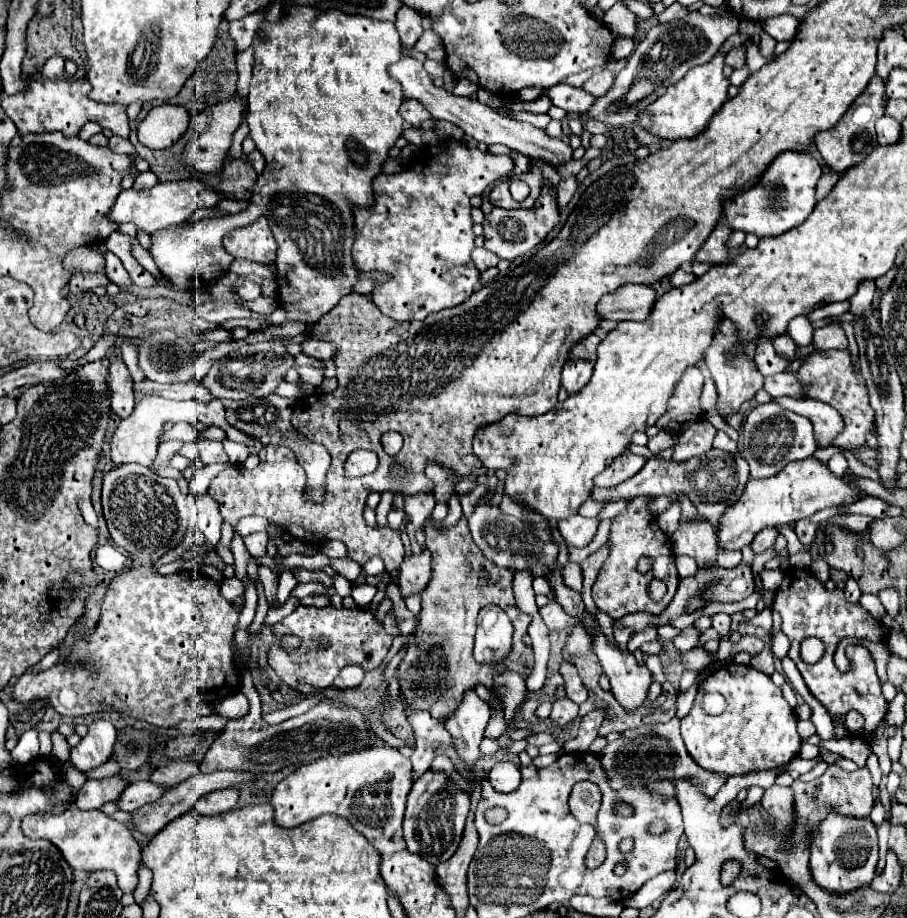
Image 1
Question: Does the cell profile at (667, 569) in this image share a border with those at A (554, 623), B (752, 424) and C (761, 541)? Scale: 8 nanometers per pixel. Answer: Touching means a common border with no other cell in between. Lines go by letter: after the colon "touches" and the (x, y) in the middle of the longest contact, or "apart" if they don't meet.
A: apart
B: apart
C: apart

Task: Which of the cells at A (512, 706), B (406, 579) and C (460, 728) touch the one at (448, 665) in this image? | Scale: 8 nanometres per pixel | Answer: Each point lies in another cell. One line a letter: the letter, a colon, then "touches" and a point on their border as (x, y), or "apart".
A: touches (495, 679)
B: touches (432, 568)
C: touches (458, 704)

